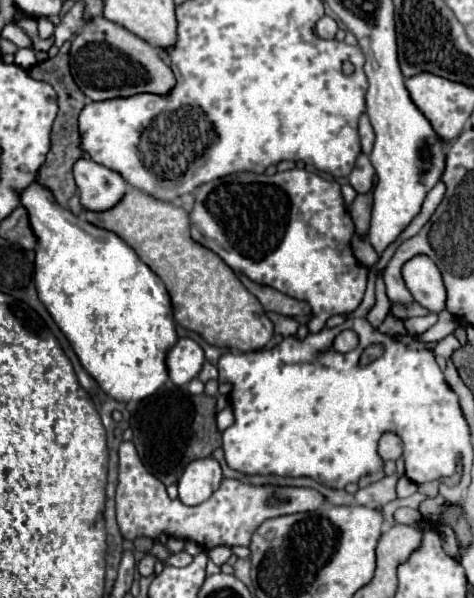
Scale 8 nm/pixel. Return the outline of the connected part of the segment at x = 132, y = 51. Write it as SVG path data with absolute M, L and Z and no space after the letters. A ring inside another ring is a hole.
M104 17L88 21L72 39L70 69L80 91L92 101L132 97L138 93L168 95L176 85L170 65L166 65L164 55L156 47L150 47L144 39Z

